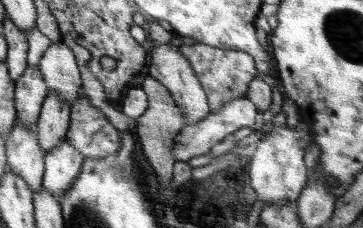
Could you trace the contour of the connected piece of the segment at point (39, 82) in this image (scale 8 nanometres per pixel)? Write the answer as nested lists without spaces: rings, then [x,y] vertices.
[[[28,65],[24,78],[17,82],[16,90],[19,120],[28,127],[35,128],[41,120],[46,99],[50,94],[50,85],[46,83],[46,75],[40,65],[36,69]]]

